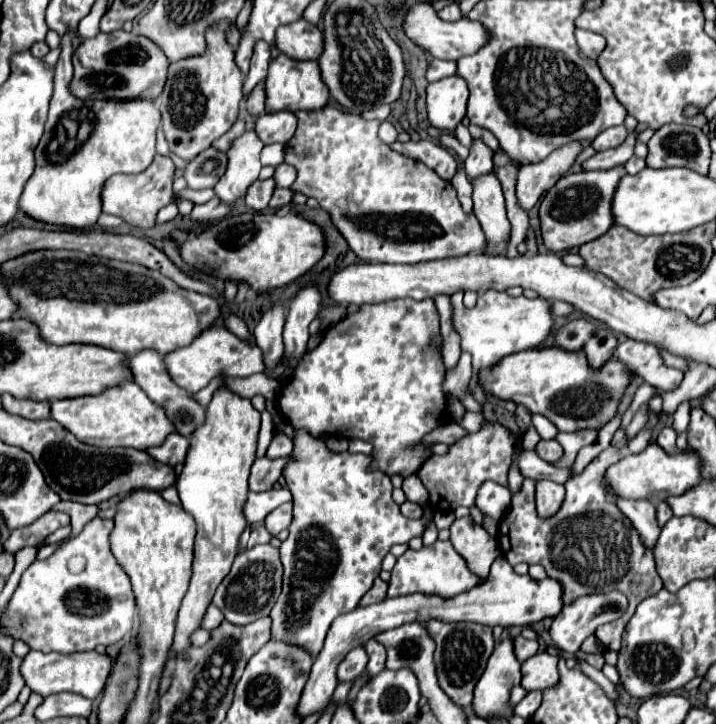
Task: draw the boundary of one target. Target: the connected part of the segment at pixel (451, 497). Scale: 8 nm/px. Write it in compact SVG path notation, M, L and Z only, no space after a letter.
M486 421L478 433L470 433L468 437L454 443L448 455L430 457L418 477L428 489L430 505L442 511L454 511L456 507L470 507L474 497L484 481L496 481L498 485L508 487L508 467L512 463L514 451L514 435L498 423Z

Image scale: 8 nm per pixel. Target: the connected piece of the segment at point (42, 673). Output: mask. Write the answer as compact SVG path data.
M30 651L22 661L20 673L22 673L26 685L42 697L48 697L52 693L70 691L70 693L84 695L88 699L96 699L100 695L100 691L104 689L104 683L110 675L110 667L112 667L112 661L108 659L108 655L98 655L96 651L70 653L70 655Z

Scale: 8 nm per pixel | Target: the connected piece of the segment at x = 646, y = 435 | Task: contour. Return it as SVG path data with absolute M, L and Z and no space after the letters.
M642 431L640 435L636 435L632 441L630 441L630 447L628 447L628 451L630 453L640 453L640 451L644 451L646 449L646 445L650 443L650 431Z

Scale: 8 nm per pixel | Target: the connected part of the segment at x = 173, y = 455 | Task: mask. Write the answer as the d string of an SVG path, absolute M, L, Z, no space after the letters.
M170 433L164 441L164 445L158 445L156 449L148 449L148 455L154 457L160 463L166 463L170 467L174 467L176 463L184 461L188 451L188 439L178 435L178 433Z

